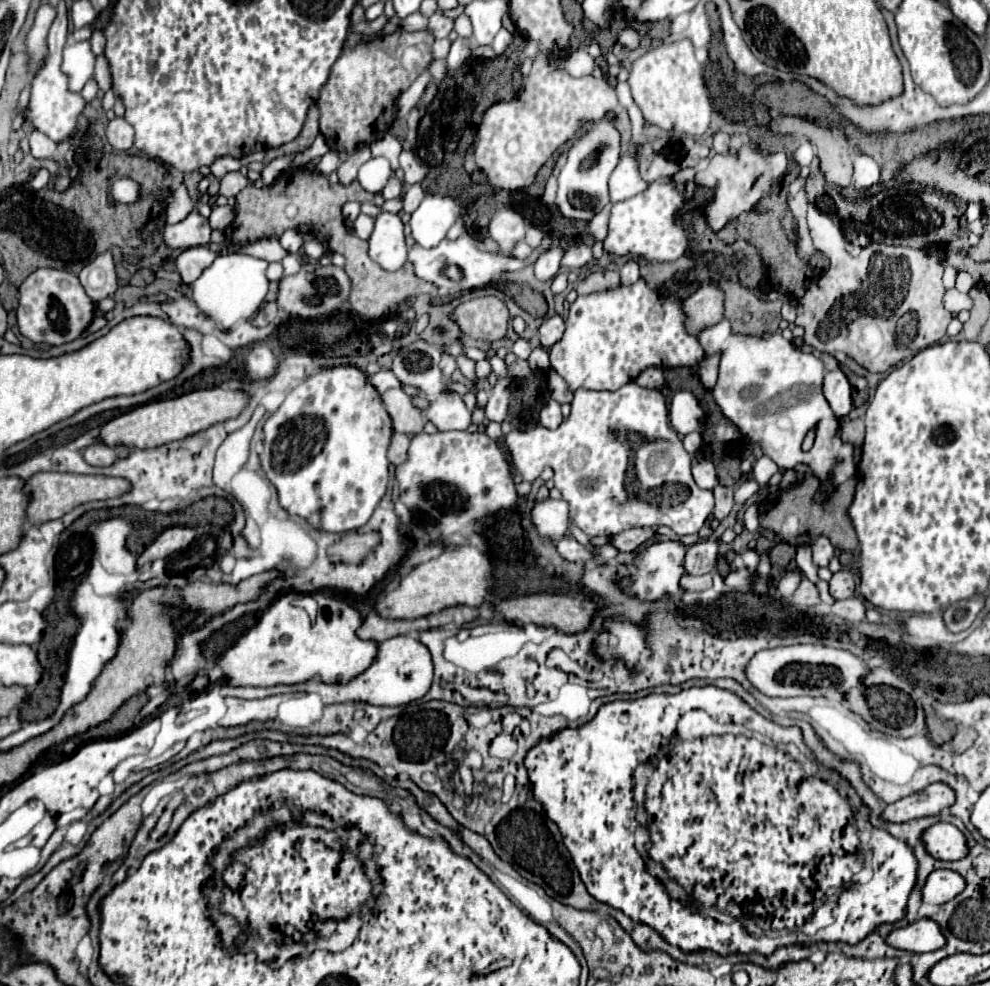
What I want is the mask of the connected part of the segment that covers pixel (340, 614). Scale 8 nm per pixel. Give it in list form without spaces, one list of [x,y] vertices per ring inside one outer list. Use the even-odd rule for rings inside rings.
[[[285,593],[275,599],[261,621],[221,655],[219,667],[227,685],[269,687],[279,683],[303,683],[315,675],[325,683],[347,683],[373,663],[377,643],[361,641],[355,635],[363,621],[357,609],[329,595],[317,595],[317,619],[309,623],[305,611],[293,603],[299,597],[299,593]]]

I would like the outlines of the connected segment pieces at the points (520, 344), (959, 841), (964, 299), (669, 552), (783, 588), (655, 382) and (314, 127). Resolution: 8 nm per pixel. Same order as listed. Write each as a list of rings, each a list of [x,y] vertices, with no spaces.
[[[517,339],[517,341],[513,343],[511,351],[513,351],[517,357],[521,357],[521,359],[527,359],[527,357],[531,355],[533,347],[531,347],[531,343],[529,343],[527,339]]]
[[[935,823],[923,831],[923,847],[927,853],[941,861],[957,861],[967,855],[963,833],[951,823]]]
[[[949,289],[949,291],[945,293],[943,303],[945,303],[945,309],[951,311],[951,313],[959,313],[959,311],[963,311],[963,309],[971,311],[971,307],[973,307],[971,295],[969,295],[969,293],[961,293],[961,291],[957,291],[957,289]]]
[[[659,539],[647,547],[639,547],[637,557],[633,559],[633,565],[629,565],[629,575],[615,579],[615,585],[621,589],[621,593],[635,597],[639,601],[657,601],[661,597],[671,597],[675,591],[683,593],[685,589],[681,587],[679,581],[683,575],[687,575],[687,571],[683,567],[687,549],[689,549],[689,545],[685,545],[677,539]]]
[[[791,571],[791,573],[787,573],[787,575],[777,583],[777,589],[779,589],[779,593],[781,593],[785,599],[789,599],[789,597],[795,593],[799,581],[801,581],[801,575],[799,575],[797,571]]]
[[[649,367],[635,379],[635,383],[639,383],[641,387],[647,387],[647,389],[661,389],[661,385],[663,385],[663,371],[657,369],[657,367]]]
[[[313,105],[313,107],[309,107],[309,111],[307,111],[305,125],[303,125],[301,133],[297,135],[297,139],[291,141],[291,143],[285,143],[285,145],[281,145],[281,147],[267,149],[267,151],[265,151],[265,161],[273,161],[275,157],[281,157],[281,155],[301,153],[301,151],[305,151],[305,149],[311,147],[311,143],[315,141],[317,135],[319,135],[319,109]]]

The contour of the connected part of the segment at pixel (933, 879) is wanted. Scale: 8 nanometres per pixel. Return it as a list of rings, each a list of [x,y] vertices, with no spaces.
[[[939,869],[927,877],[925,887],[921,889],[921,899],[923,903],[929,905],[941,905],[951,901],[963,889],[965,889],[965,879],[959,873],[949,869]]]

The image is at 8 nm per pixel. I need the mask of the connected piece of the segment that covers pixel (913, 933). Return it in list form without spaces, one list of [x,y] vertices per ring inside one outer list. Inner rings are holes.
[[[919,919],[909,923],[907,927],[893,929],[885,937],[885,943],[909,953],[927,953],[927,951],[941,949],[945,945],[945,937],[935,921]]]

